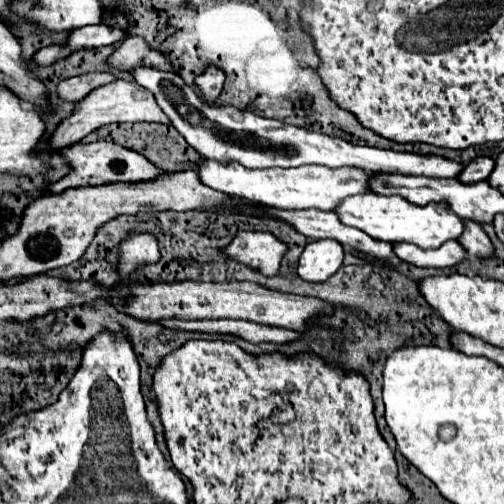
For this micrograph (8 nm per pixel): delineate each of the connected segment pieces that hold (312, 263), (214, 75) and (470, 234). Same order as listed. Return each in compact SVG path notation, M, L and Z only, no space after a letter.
M317 240L305 246L297 274L305 282L325 282L333 276L343 262L343 246L339 242Z
M207 66L203 74L195 78L195 84L203 90L205 100L215 100L221 94L223 82L225 82L225 72L219 70L217 66Z
M463 220L463 222L465 222L465 232L461 238L457 238L457 242L465 248L469 258L493 256L493 244L489 236L483 232L481 224L475 224L471 220Z

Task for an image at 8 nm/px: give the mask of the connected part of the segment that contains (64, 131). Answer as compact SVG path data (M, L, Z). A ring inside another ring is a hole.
M117 80L111 82L109 86L97 88L93 94L77 102L77 110L67 116L59 128L55 130L55 136L51 138L51 146L55 148L65 148L71 144L81 142L89 132L113 124L113 122L159 122L159 124L171 124L171 120L165 116L165 112L157 106L157 100L149 90L139 86L137 82L127 82L127 80Z

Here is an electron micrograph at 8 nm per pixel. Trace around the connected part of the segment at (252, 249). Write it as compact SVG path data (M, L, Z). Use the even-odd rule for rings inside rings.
M241 232L233 238L225 254L265 276L275 276L285 250L287 246L269 232Z

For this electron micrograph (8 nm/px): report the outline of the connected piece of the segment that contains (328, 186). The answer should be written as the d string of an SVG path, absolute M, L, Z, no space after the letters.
M209 158L197 162L197 174L201 182L213 190L219 190L229 196L245 198L255 204L263 206L285 206L285 208L319 208L319 210L333 210L341 198L353 194L369 192L369 174L359 168L327 168L327 166L299 166L299 168L267 168L267 170L253 170L245 168L239 162L221 164Z

